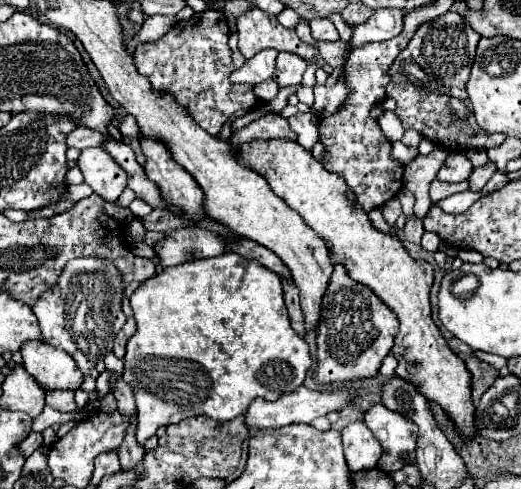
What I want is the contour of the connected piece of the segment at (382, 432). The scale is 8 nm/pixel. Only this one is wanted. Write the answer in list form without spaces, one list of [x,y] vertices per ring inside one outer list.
[[[373,405],[365,413],[363,421],[373,431],[373,435],[381,443],[381,447],[385,449],[385,453],[381,455],[381,465],[379,465],[383,471],[393,473],[393,471],[403,469],[405,465],[415,465],[415,451],[417,451],[417,447],[415,447],[415,425],[409,419],[405,419],[397,411],[389,411],[385,405]]]

